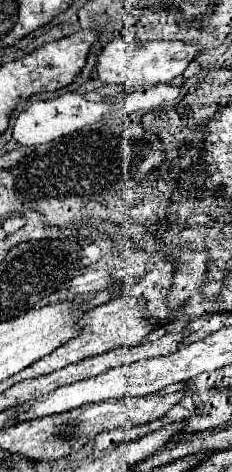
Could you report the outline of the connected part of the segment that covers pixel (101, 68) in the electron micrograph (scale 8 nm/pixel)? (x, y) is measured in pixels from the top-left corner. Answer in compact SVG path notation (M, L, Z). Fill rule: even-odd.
M113 39L103 49L99 63L97 63L97 71L99 71L99 79L103 83L115 83L115 85L123 85L127 89L139 89L145 85L167 83L167 81L179 77L197 55L199 55L199 47L195 43L183 43L183 41L145 41L145 43L133 41L133 43L127 43L123 39Z

